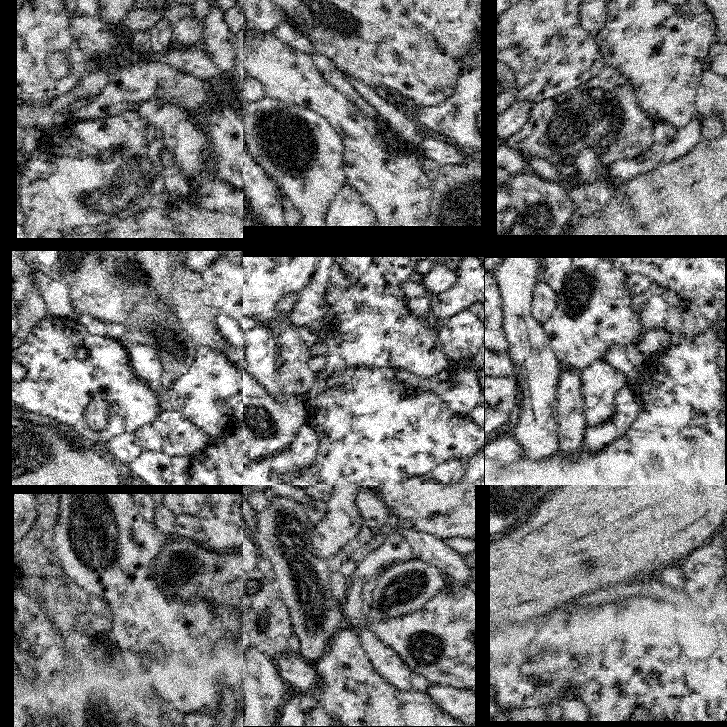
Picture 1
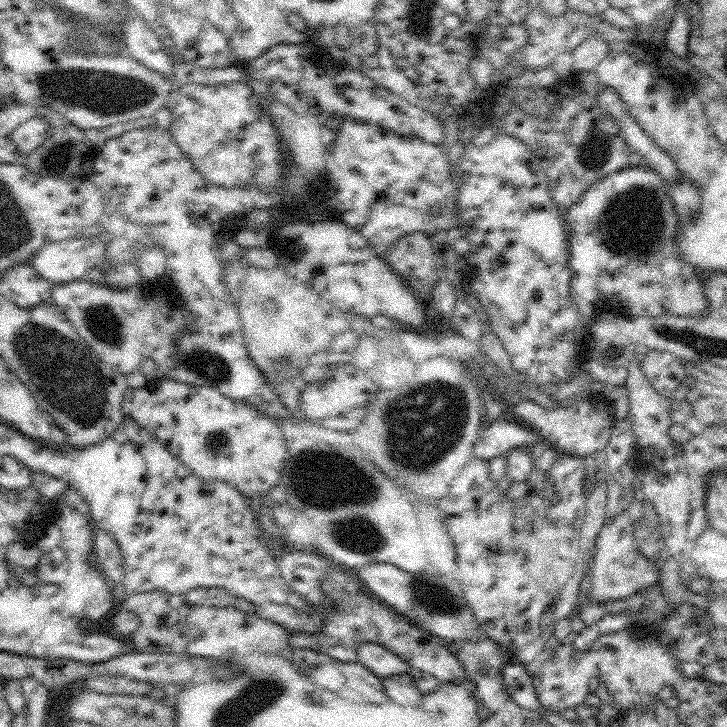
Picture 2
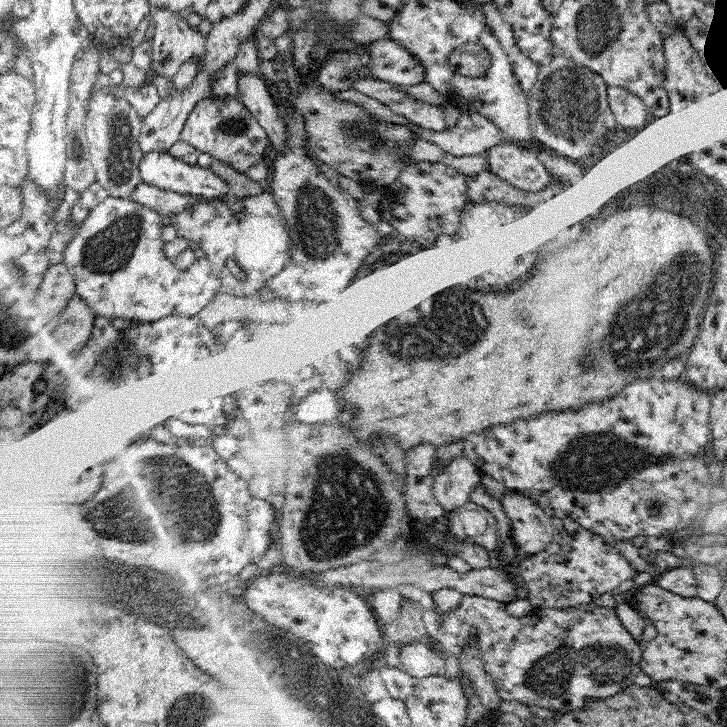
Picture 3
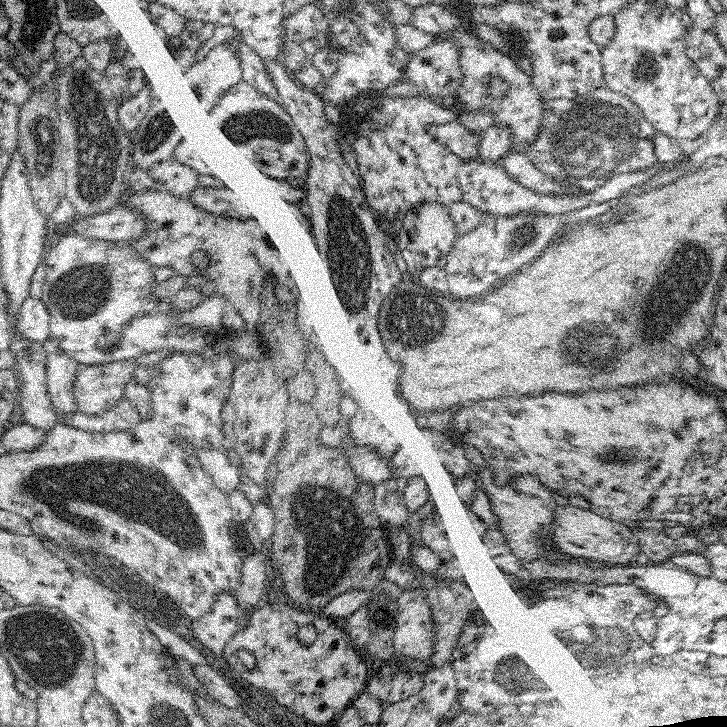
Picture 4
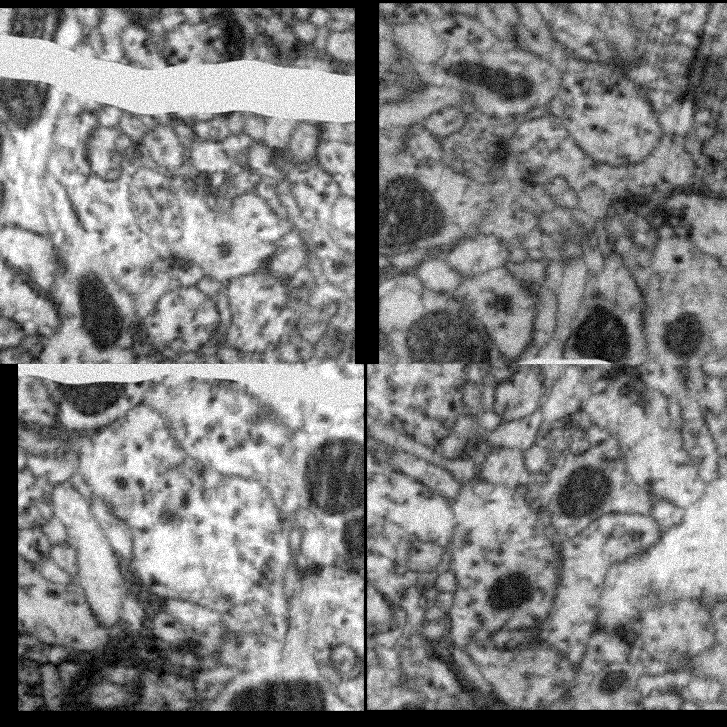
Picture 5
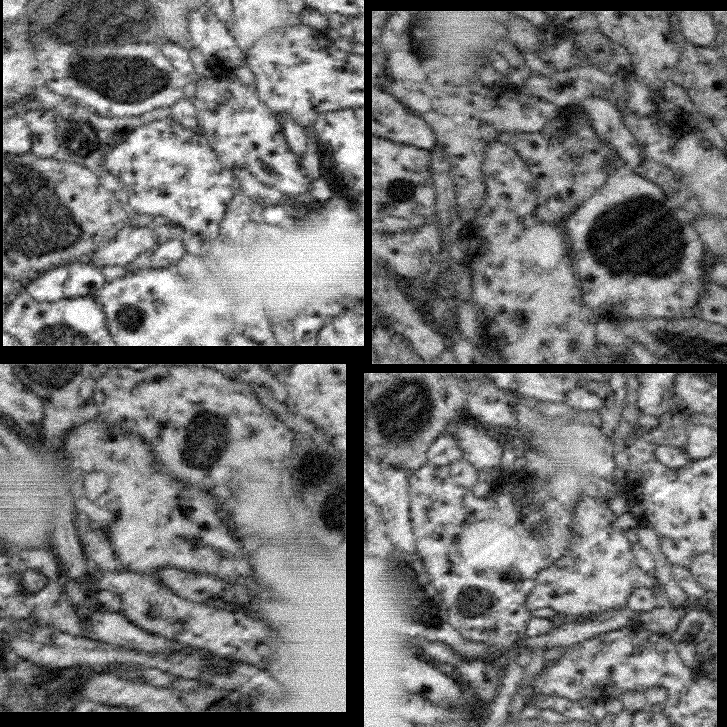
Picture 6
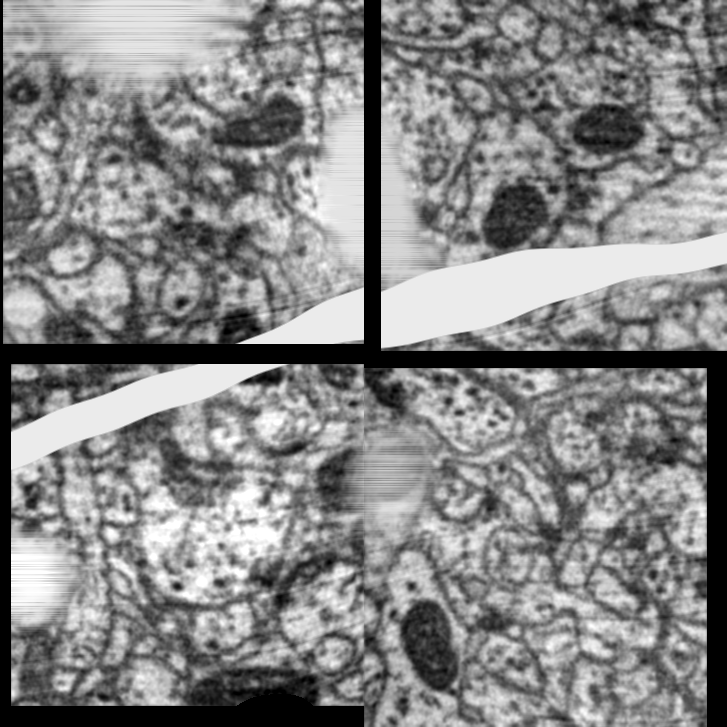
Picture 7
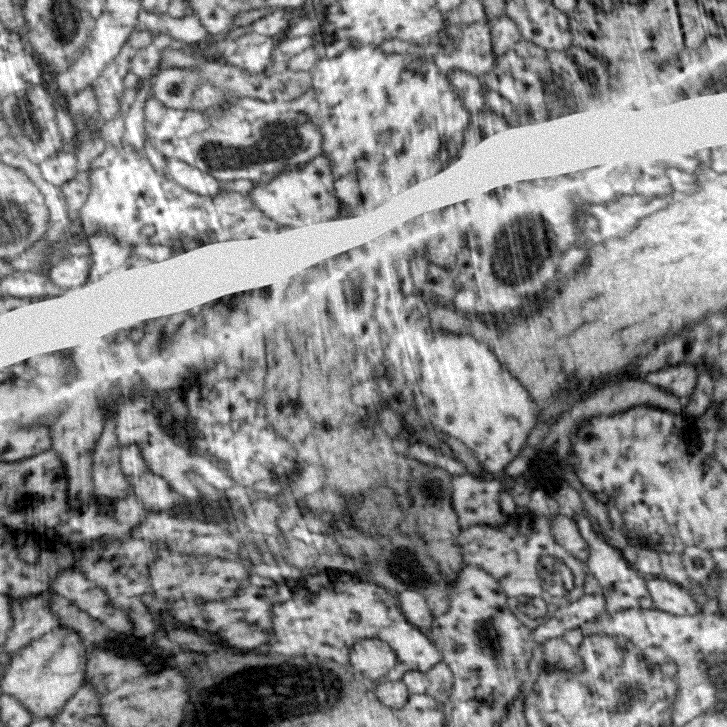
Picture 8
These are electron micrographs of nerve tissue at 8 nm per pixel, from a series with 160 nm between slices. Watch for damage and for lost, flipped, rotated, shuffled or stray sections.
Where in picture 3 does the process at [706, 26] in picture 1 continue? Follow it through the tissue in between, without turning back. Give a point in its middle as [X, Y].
[603, 21]

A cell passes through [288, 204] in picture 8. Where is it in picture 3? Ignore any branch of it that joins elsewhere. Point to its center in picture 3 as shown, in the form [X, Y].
[158, 168]

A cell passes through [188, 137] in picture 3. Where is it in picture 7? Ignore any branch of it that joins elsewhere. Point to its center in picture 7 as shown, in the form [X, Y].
[290, 114]

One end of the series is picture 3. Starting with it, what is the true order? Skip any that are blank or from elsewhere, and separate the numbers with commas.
3, 4, 1, 8, 7, 5, 2, 6

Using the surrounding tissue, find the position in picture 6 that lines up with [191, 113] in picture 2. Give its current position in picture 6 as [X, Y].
[203, 100]

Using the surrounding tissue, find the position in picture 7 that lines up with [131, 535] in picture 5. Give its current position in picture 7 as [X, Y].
[128, 529]

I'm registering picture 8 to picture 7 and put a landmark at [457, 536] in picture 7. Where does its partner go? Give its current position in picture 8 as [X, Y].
[500, 553]

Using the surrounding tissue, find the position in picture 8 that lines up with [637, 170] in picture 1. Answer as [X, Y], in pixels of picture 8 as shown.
[651, 198]

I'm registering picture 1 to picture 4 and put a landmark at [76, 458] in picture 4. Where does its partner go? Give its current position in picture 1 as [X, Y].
[579, 471]

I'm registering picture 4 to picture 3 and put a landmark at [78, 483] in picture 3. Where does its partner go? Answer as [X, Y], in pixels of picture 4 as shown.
[42, 439]

